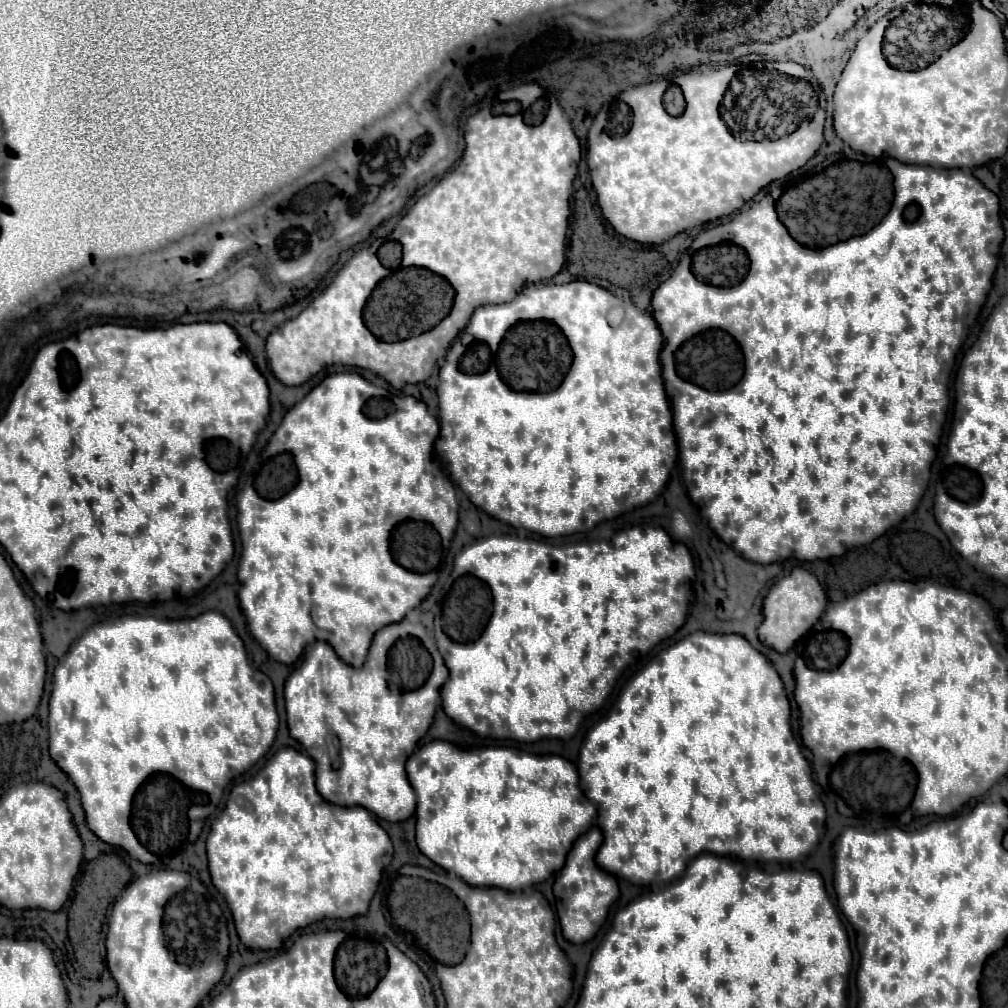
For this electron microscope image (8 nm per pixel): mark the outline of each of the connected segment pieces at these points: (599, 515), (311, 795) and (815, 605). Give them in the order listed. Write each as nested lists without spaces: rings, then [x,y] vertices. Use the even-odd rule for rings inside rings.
[[[586,281],[566,285],[529,284],[514,301],[522,303],[478,307],[466,325],[468,335],[460,335],[450,345],[444,365],[440,367],[440,437],[436,441],[436,459],[444,463],[450,481],[494,519],[512,527],[524,527],[542,537],[582,533],[594,529],[604,519],[626,513],[624,509],[654,501],[676,463],[678,447],[670,403],[660,377],[658,353],[662,349],[662,335],[652,315]],[[497,350],[496,361],[502,379],[492,363],[492,353]],[[544,379],[564,381],[546,397],[516,393],[538,391],[538,383]]]
[[[290,747],[278,751],[260,775],[232,787],[226,809],[212,823],[206,851],[210,879],[234,913],[240,941],[252,951],[276,951],[296,929],[326,917],[352,919],[364,915],[382,871],[392,859],[390,837],[374,815],[362,807],[324,803],[314,785],[314,761]]]
[[[796,567],[792,575],[780,579],[764,599],[762,623],[758,627],[760,643],[776,653],[786,653],[798,639],[802,639],[812,629],[812,625],[820,619],[824,607],[826,607],[826,595],[822,585],[816,581],[812,573]]]

